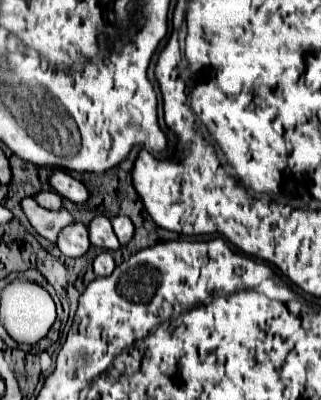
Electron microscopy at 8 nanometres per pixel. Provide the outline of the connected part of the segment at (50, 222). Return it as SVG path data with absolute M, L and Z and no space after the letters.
M28 196L20 202L20 206L22 206L28 222L32 224L32 228L34 228L42 238L46 238L46 240L50 240L50 242L56 242L58 232L60 232L66 224L74 222L74 218L70 216L70 212L68 212L66 208L60 208L58 212L46 210L46 208L38 206L38 204L36 204L32 198L28 198Z

